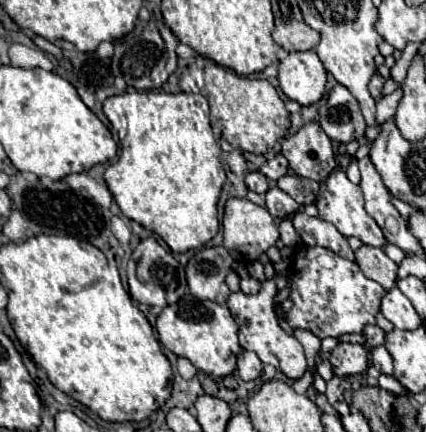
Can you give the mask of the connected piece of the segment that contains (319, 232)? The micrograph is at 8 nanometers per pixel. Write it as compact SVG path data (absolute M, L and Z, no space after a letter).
M298 211L294 215L292 223L306 245L320 245L320 247L334 251L336 255L340 255L344 259L354 261L354 251L350 249L346 237L332 223L326 223L318 217L310 217L302 211Z

